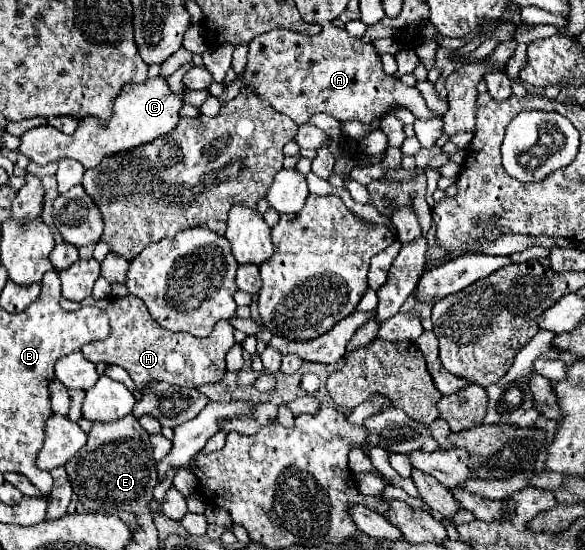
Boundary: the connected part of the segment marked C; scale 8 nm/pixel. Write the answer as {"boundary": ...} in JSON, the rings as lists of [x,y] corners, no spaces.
{"boundary":[[[155,77],[145,83],[129,83],[121,89],[119,97],[115,97],[113,115],[109,121],[101,123],[91,117],[85,117],[79,121],[79,127],[73,135],[65,135],[55,127],[41,125],[41,127],[29,129],[21,137],[19,151],[31,161],[35,161],[37,165],[47,165],[51,161],[59,161],[67,157],[67,159],[79,161],[85,169],[93,169],[101,163],[103,157],[117,155],[123,151],[133,151],[145,143],[151,143],[161,135],[171,133],[171,129],[175,129],[179,121],[181,107],[183,107],[181,97],[169,91],[169,85],[163,77]]]}

